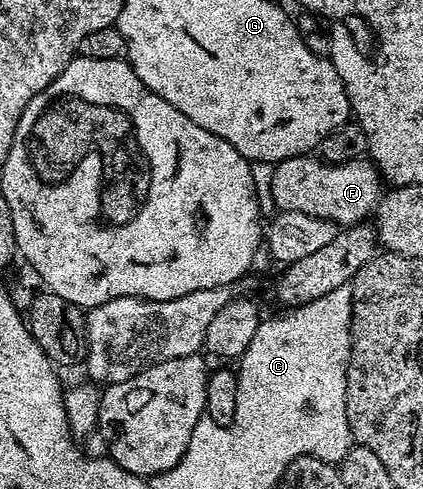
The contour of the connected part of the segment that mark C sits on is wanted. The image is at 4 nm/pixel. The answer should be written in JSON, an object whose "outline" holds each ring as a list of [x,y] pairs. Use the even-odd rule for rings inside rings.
{"outline":[[[345,285],[341,288],[333,288],[333,292],[321,296],[317,300],[302,303],[283,313],[287,314],[281,315],[280,318],[264,317],[260,321],[257,336],[253,336],[249,348],[242,358],[238,359],[239,391],[235,401],[235,415],[239,418],[239,426],[243,426],[243,434],[255,434],[255,438],[259,438],[259,446],[263,446],[263,438],[267,438],[267,450],[275,450],[275,454],[267,454],[267,458],[271,458],[271,462],[275,462],[275,470],[279,470],[279,466],[289,465],[293,459],[299,458],[302,454],[311,454],[314,458],[324,458],[326,462],[339,462],[353,446],[349,420],[345,412],[347,363],[351,360],[351,287]]]}

